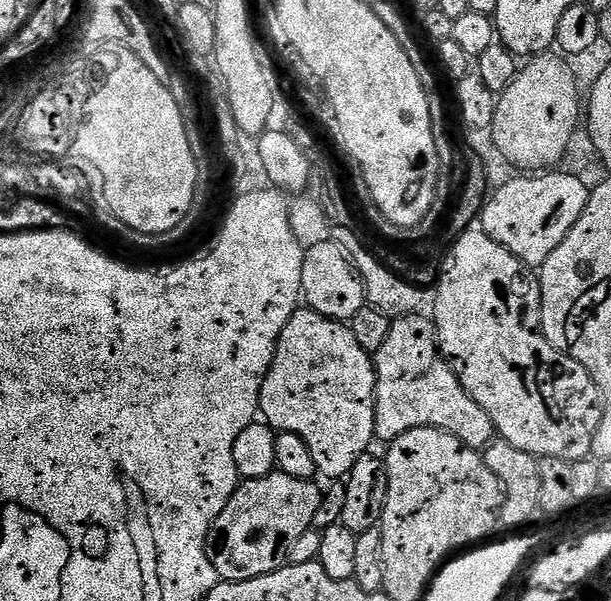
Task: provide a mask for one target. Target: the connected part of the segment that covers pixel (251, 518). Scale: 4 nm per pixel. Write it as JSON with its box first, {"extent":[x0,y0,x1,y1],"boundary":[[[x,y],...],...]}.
{"extent":[209,472,324,582],"boundary":[[[278,472],[264,478],[248,478],[233,492],[229,504],[211,525],[209,553],[213,568],[224,582],[244,582],[257,576],[265,576],[279,569],[288,561],[288,554],[297,540],[312,529],[317,516],[317,508],[323,503],[324,495],[319,494],[314,481],[294,478]]]}

